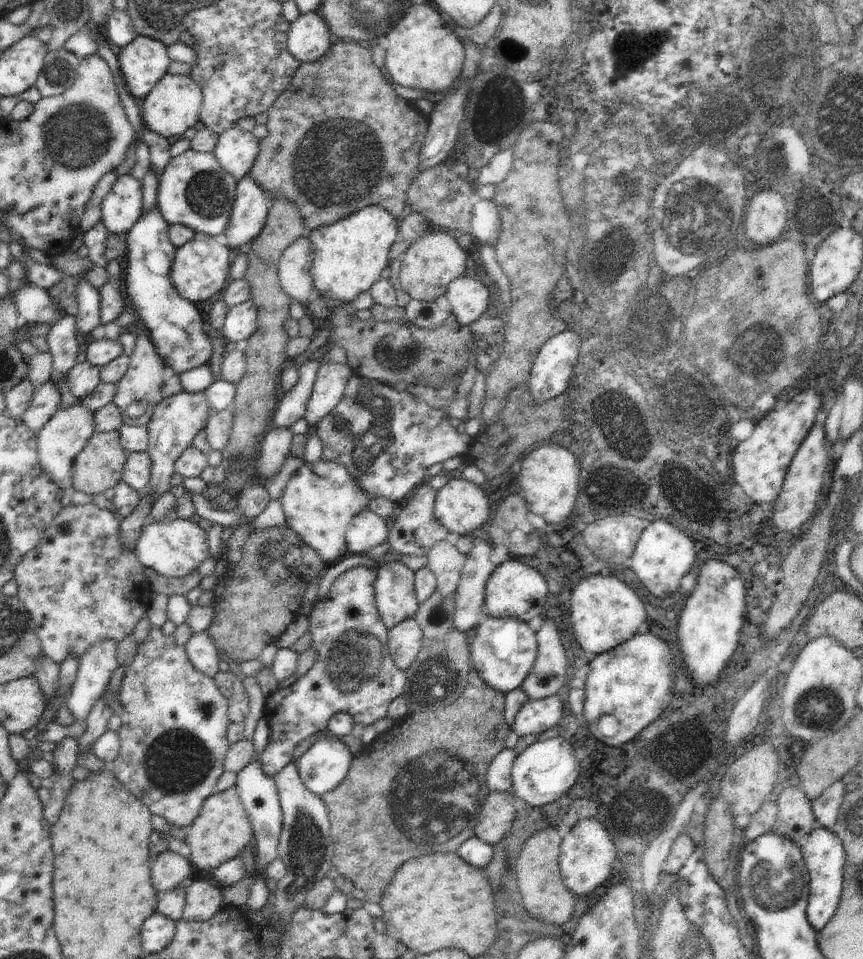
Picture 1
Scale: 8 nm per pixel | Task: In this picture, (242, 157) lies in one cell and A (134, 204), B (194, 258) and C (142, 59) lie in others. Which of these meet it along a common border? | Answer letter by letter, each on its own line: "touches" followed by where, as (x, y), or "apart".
A: apart
B: apart
C: apart

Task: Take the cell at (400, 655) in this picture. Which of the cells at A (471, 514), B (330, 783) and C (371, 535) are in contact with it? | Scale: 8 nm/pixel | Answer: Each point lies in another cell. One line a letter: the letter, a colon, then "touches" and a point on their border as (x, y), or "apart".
A: apart
B: apart
C: apart

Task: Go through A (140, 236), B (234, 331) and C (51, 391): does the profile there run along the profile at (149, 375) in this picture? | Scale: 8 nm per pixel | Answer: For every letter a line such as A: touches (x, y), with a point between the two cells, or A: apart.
A: touches (157, 352)
B: apart
C: apart

